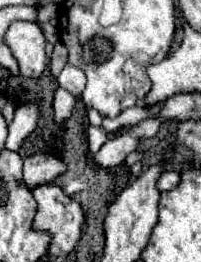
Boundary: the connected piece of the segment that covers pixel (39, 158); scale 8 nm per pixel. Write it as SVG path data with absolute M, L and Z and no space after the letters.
M35 153L25 159L23 181L29 189L33 189L41 183L53 181L57 175L65 173L65 169L67 163L63 163L63 159L55 159L55 155L47 155L47 153Z

